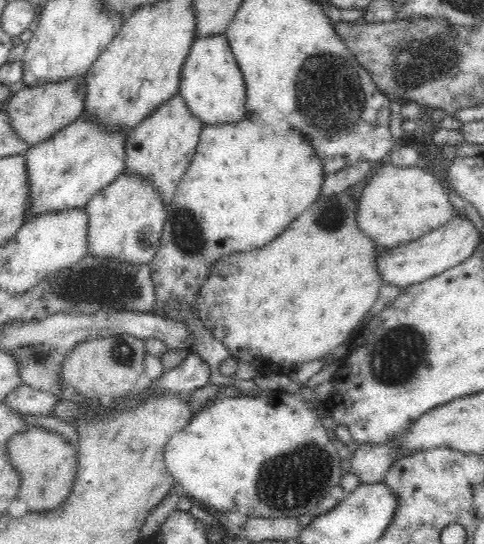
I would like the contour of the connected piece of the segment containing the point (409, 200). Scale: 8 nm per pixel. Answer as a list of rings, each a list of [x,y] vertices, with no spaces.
[[[385,161],[375,165],[369,177],[354,217],[357,228],[376,246],[392,248],[417,240],[452,218],[448,189],[431,169],[398,167]]]

